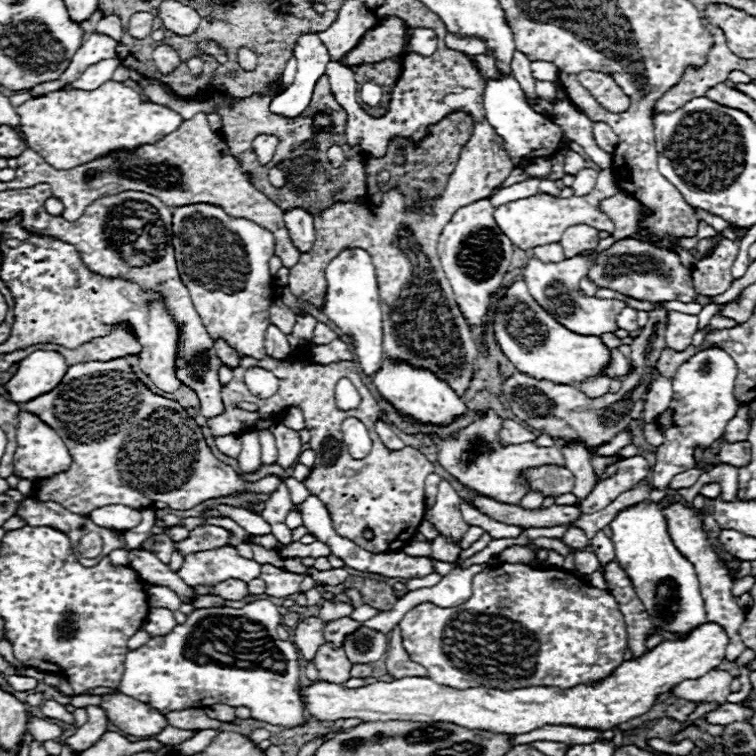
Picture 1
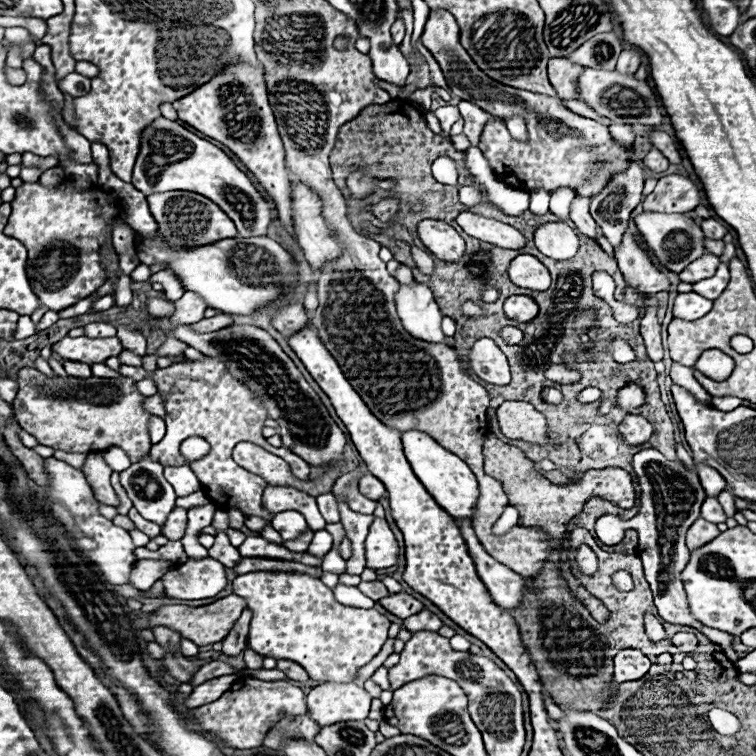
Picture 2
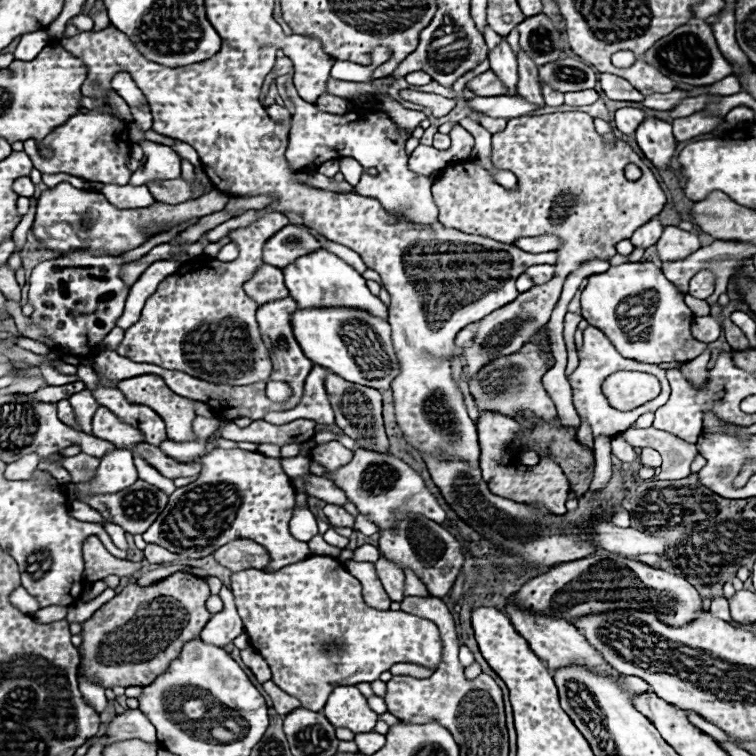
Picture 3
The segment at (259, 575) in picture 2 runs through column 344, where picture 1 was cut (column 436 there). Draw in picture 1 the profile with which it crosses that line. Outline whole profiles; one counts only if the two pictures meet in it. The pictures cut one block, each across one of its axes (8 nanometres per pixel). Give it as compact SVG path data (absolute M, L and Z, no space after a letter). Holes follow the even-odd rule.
M498 564L490 570L484 570L478 576L474 576L472 590L474 592L472 592L470 600L466 600L464 604L460 604L456 608L440 608L434 604L420 604L420 606L412 608L400 622L404 650L408 652L408 656L412 656L412 660L416 660L418 664L424 664L424 668L428 668L428 676L432 676L432 680L436 680L438 684L448 684L452 688L476 688L476 686L526 688L528 684L548 684L548 686L556 686L556 688L566 690L576 684L588 684L588 682L596 682L600 678L606 678L606 676L610 676L610 672L614 672L624 662L624 652L628 648L628 642L626 642L624 616L618 610L618 602L612 598L612 594L608 590L592 588L586 582L582 582L578 576L574 576L566 570L534 568L528 564Z

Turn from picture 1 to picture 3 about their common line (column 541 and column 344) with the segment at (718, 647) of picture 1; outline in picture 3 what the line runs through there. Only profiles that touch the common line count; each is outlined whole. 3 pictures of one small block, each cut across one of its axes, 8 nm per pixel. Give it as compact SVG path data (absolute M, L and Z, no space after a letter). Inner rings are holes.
M356 686L334 688L322 712L334 726L348 728L354 734L372 732L374 724L378 722L378 714L370 710L366 698Z

